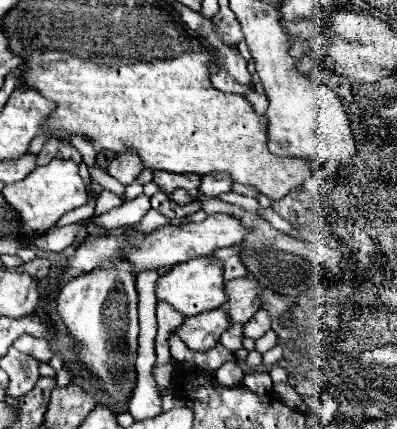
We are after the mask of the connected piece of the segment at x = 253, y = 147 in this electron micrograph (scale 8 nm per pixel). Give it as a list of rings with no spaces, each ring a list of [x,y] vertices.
[[[163,8],[163,24],[173,24],[171,40],[175,40],[175,46],[171,46],[171,56],[163,60],[151,60],[141,54],[141,58],[123,58],[123,64],[99,64],[99,60],[83,60],[83,56],[75,56],[75,52],[59,52],[59,48],[51,48],[51,52],[35,56],[29,70],[19,78],[19,82],[41,90],[47,100],[57,102],[57,110],[49,116],[45,130],[57,136],[85,134],[95,140],[103,150],[113,150],[115,154],[133,148],[143,160],[143,164],[153,170],[167,170],[177,174],[193,172],[199,176],[207,174],[201,182],[201,192],[211,198],[217,198],[221,192],[227,190],[256,199],[259,190],[271,202],[283,200],[285,194],[293,192],[291,190],[309,190],[309,194],[321,196],[318,179],[313,178],[315,170],[311,164],[307,164],[305,158],[275,156],[273,152],[269,152],[267,122],[255,112],[251,102],[245,96],[221,92],[211,84],[209,68],[213,64],[213,58],[211,52],[207,52],[207,48],[199,42],[199,38],[195,38],[183,24],[175,22],[167,8]]]

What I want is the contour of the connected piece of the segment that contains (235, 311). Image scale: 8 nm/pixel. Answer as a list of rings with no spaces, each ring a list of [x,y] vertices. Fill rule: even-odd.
[[[253,278],[229,280],[227,294],[227,314],[231,322],[247,322],[261,308],[261,284]]]

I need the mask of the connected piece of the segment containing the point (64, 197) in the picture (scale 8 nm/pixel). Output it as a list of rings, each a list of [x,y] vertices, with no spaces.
[[[59,158],[51,160],[45,166],[35,168],[35,172],[31,172],[27,178],[7,184],[1,190],[1,194],[23,216],[23,234],[35,234],[53,228],[63,214],[87,202],[87,188],[79,174],[79,166],[71,160],[59,160]]]

